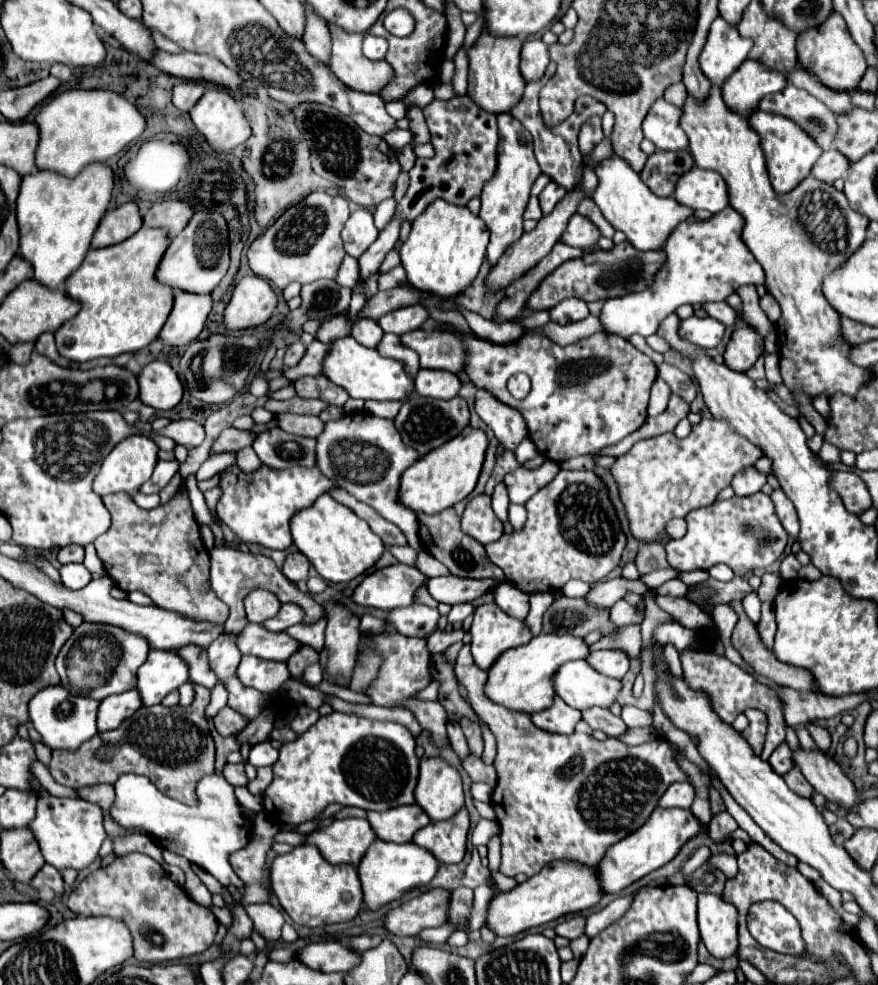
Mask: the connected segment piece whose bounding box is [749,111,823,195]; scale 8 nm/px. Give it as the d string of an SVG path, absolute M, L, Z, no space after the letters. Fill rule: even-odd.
M755 111L751 115L749 123L761 139L761 149L765 153L767 171L769 171L769 179L771 179L773 189L781 195L793 191L811 173L813 165L817 163L817 159L821 157L823 151L817 147L817 143L813 143L813 139L809 139L805 135L805 131L801 131L795 123L789 123L789 119L781 119L779 115Z

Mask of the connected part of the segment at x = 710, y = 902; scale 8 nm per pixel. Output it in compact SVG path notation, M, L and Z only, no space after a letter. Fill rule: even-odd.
M711 891L699 893L699 931L709 953L731 957L737 951L737 907Z

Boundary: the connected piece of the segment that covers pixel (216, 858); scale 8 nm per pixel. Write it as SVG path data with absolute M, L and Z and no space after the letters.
M125 773L115 783L115 803L111 807L113 819L123 827L143 827L157 839L163 849L171 849L191 863L211 873L223 887L241 887L239 875L229 863L229 855L243 849L249 843L251 823L241 815L239 803L233 793L233 785L225 777L207 775L197 783L199 803L187 807L175 799L163 795L145 775Z

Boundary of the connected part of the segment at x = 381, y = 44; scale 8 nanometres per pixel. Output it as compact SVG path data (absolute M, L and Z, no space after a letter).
M365 35L365 41L363 41L363 53L369 57L369 59L383 59L385 57L385 51L387 51L387 41L383 37L375 37L375 35Z

